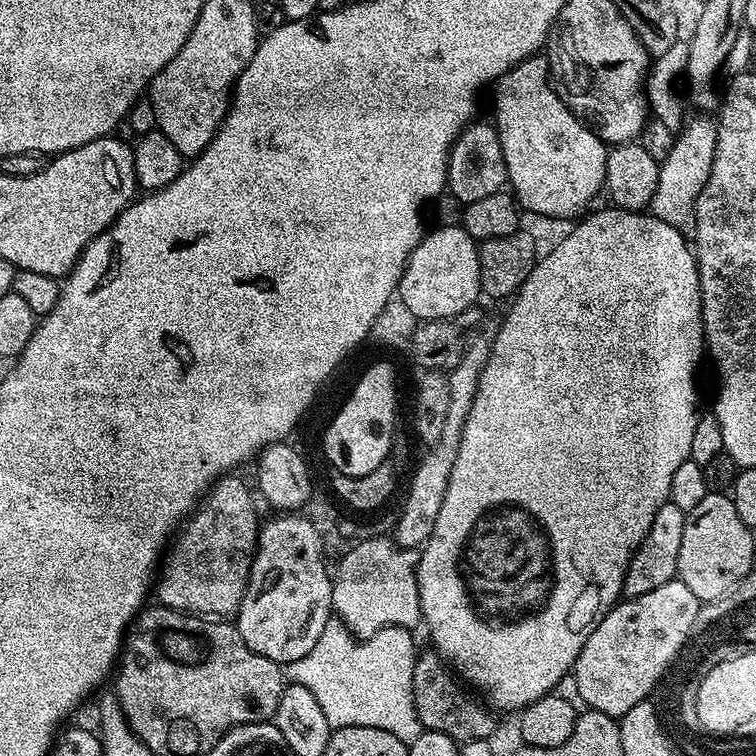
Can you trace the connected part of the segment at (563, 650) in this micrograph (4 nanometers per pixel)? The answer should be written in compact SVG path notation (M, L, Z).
M607 207L602 209L601 212L589 211L579 223L572 226L577 226L577 228L570 229L557 242L556 248L550 249L545 256L543 253L537 259L534 270L530 270L526 282L511 301L511 304L513 303L512 309L505 314L496 338L492 338L490 342L488 360L484 363L484 369L478 382L478 390L474 394L474 406L470 406L470 414L464 423L462 442L458 446L458 454L454 458L454 470L450 470L450 478L446 486L446 498L442 498L442 510L438 510L438 522L434 522L434 530L430 534L430 538L418 552L416 577L418 578L420 614L423 627L428 627L428 636L432 639L433 644L431 644L431 647L441 660L450 665L451 671L469 689L479 693L493 709L516 708L515 710L523 710L526 706L538 702L538 698L555 693L561 678L569 675L575 669L578 654L582 654L582 646L586 646L586 638L590 638L590 634L594 634L594 630L600 625L602 618L606 618L608 611L616 607L621 599L626 570L630 566L632 556L638 550L640 543L646 538L646 534L650 534L650 526L654 526L654 518L658 514L658 510L662 510L662 506L669 503L670 482L674 479L678 466L682 466L682 462L690 459L690 441L694 438L694 426L698 426L702 415L700 392L696 389L696 371L700 368L700 359L705 359L706 356L704 323L702 322L704 307L700 297L700 275L698 274L693 245L689 243L684 234L676 230L674 226L670 226L669 223L654 216L651 211L631 212L625 208Z

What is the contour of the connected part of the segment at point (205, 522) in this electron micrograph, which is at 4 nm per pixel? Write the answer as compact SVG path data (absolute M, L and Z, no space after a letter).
M236 474L221 476L199 501L195 511L187 517L186 523L167 549L166 559L154 584L154 596L160 599L157 601L163 607L205 618L228 618L239 610L250 578L252 561L256 559L256 538L261 525L261 521L256 520L256 504L252 501L253 489L249 488Z

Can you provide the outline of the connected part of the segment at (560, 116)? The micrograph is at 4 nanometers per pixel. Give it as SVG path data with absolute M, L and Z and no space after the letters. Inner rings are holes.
M527 56L496 81L494 127L517 205L540 216L575 221L589 211L588 203L605 187L610 148L562 102L550 83L549 61L542 57Z

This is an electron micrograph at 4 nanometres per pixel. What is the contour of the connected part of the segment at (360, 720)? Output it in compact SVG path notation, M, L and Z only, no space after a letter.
M333 618L328 621L326 630L322 630L322 638L314 642L314 650L310 650L306 658L298 658L298 662L287 665L287 679L313 692L326 716L326 722L331 724L333 729L374 726L405 742L417 740L422 729L418 710L414 710L414 666L418 647L416 648L416 640L412 634L407 628L383 628L373 636L357 638L340 619Z

